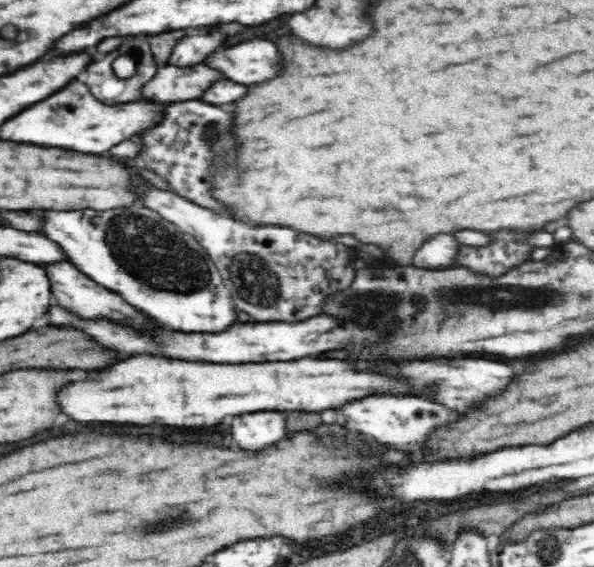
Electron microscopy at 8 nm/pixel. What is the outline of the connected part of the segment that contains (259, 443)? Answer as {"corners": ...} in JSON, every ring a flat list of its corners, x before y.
{"corners":[[257,411,233,417,231,435,241,449,261,451,285,437,285,417,277,411]]}

